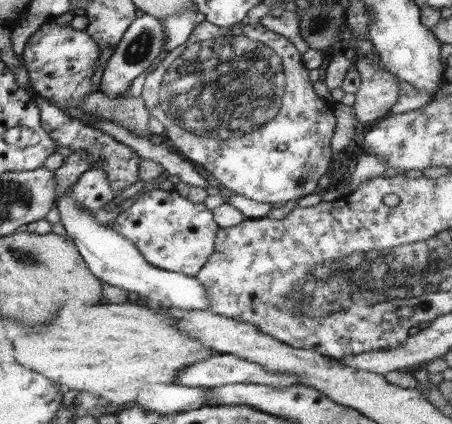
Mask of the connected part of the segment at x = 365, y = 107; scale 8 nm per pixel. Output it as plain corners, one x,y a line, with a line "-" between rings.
352,55
354,66
359,70
361,85
355,95
352,113
362,131
387,118
393,104
399,100
399,83
391,73
371,63
362,55

